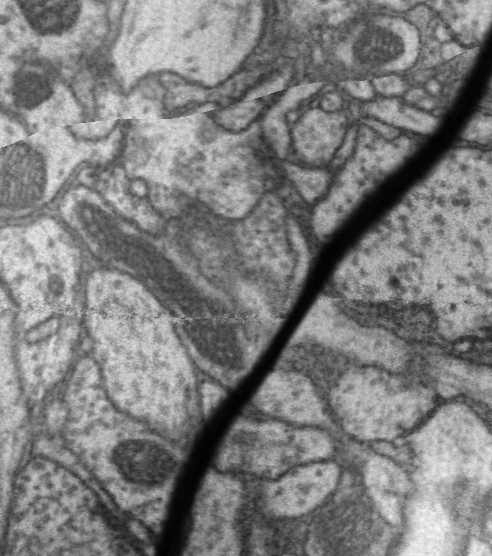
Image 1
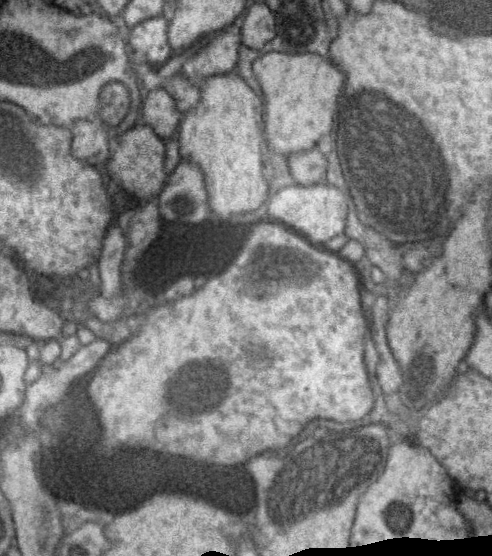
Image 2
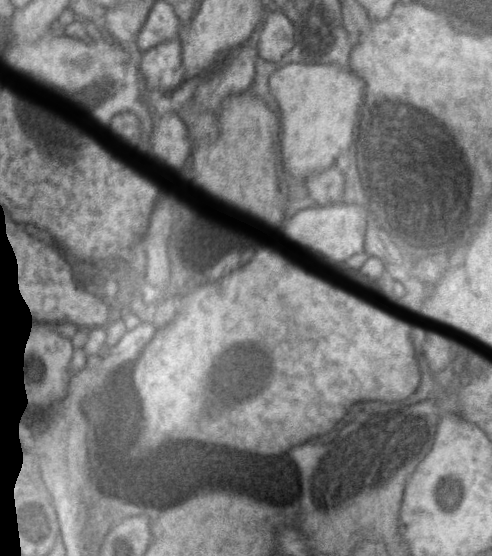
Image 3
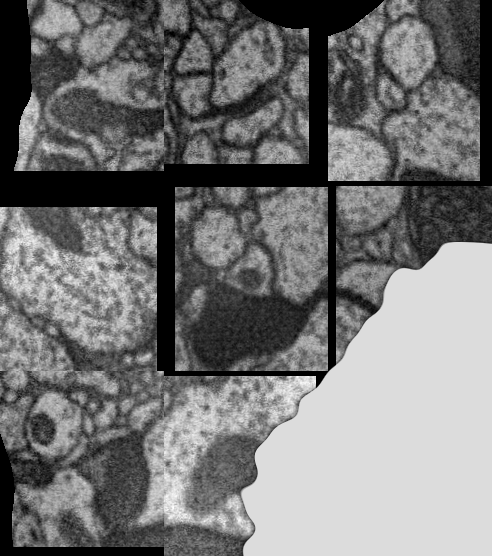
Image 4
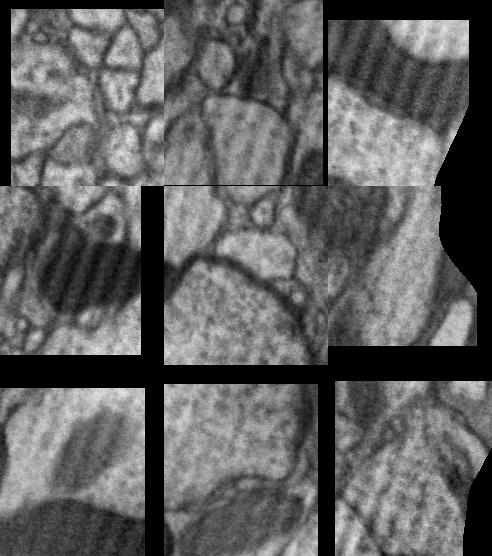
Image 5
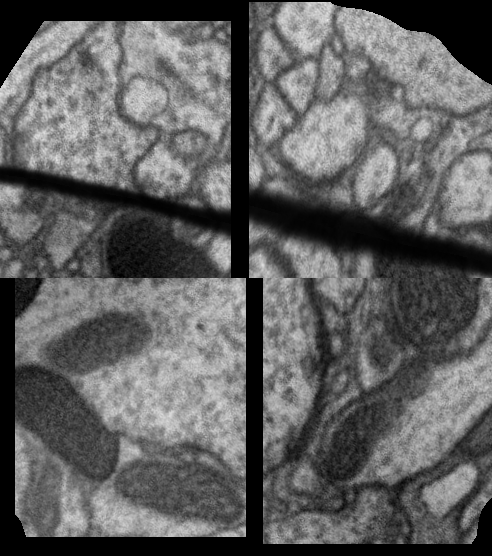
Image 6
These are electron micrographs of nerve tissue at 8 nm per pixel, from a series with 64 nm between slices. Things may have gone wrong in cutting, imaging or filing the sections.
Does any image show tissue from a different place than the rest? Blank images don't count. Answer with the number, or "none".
1

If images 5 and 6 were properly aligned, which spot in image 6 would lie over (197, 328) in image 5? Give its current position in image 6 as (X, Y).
(233, 300)

